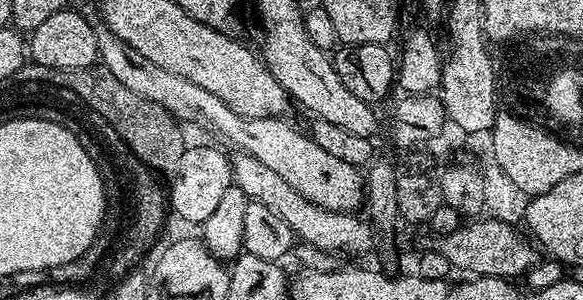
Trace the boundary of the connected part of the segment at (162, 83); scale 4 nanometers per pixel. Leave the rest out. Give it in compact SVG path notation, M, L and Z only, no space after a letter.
M102 21L97 22L95 28L99 62L104 64L106 69L110 69L110 72L114 73L115 77L118 77L131 92L138 93L139 96L146 97L147 100L164 106L181 124L205 123L206 126L213 127L226 142L233 143L233 148L237 152L252 154L258 158L267 167L274 169L274 172L278 173L290 185L290 188L296 190L302 197L322 209L352 213L357 210L355 207L359 203L361 206L365 202L365 176L362 174L361 168L350 165L350 161L342 161L339 157L326 153L326 149L322 149L322 145L318 145L313 141L311 134L304 132L303 135L302 132L295 131L287 123L287 118L244 119L238 113L231 111L226 105L222 105L222 101L218 101L218 97L214 97L214 93L206 93L206 89L201 89L199 85L194 85L194 81L186 81L174 73L166 73L166 69L146 61L146 57L142 57L136 51L129 49L128 44L123 43Z

